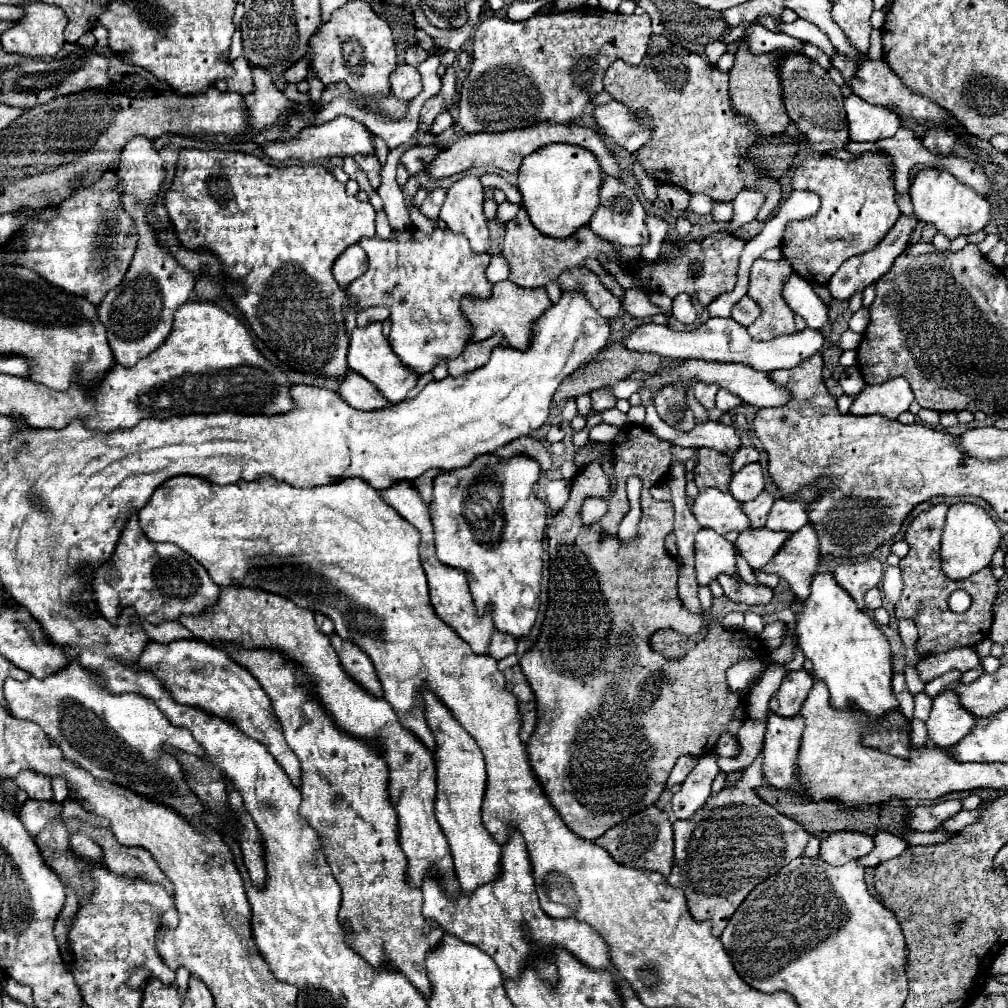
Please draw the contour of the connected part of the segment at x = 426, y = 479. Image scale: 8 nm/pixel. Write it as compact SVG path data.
M428 470L428 472L424 472L424 476L414 480L414 486L420 490L426 504L430 504L430 500L432 500L432 480L438 474L440 474L440 470Z

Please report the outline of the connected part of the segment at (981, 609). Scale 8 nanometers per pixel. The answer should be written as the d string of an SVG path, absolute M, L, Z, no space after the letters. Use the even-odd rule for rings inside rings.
M936 504L926 512L920 512L908 526L904 540L908 542L910 550L900 560L904 590L902 598L896 606L896 618L912 618L918 626L918 642L916 650L922 652L922 656L934 656L948 652L952 648L964 648L964 646L976 646L982 642L992 624L994 616L994 602L998 598L998 580L992 574L992 568L982 568L980 572L972 574L964 580L948 580L940 568L940 536L944 530L948 504ZM954 590L966 590L972 596L972 606L956 614L948 608L948 598Z

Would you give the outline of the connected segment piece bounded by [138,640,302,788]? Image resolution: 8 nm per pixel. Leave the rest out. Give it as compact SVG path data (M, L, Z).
M174 640L170 644L158 644L152 642L140 656L140 668L150 668L156 672L156 676L164 682L164 686L170 690L176 702L180 704L192 704L198 706L210 714L222 716L236 724L244 734L258 740L268 748L268 752L276 758L276 762L284 768L288 778L296 788L302 784L302 770L300 760L296 754L288 748L282 726L276 722L276 714L272 712L268 696L262 692L256 678L250 676L246 668L236 664L228 658L228 654L206 646L196 640Z

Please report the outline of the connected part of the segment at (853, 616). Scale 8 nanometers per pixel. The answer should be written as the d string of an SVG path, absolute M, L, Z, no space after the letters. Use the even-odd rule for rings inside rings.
M832 572L816 574L810 596L806 600L794 598L790 608L796 612L798 646L814 664L814 676L826 682L834 708L860 708L870 718L878 718L888 710L898 710L890 688L890 644L878 624L864 610L856 608L852 596L840 592L840 584L832 580Z

